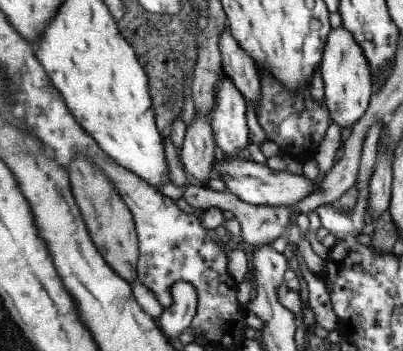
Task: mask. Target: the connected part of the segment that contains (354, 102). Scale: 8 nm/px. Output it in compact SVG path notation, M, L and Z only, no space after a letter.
M342 25L337 29L331 29L327 37L320 70L324 81L324 100L333 118L333 123L340 125L343 130L348 126L353 127L355 122L363 117L369 105L373 93L372 74L369 62L363 54L363 48L355 42L354 36Z

